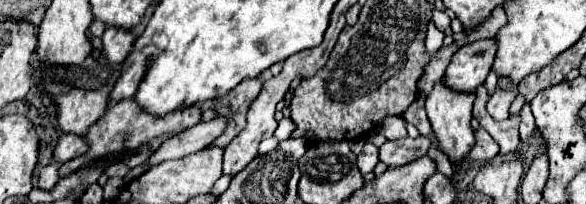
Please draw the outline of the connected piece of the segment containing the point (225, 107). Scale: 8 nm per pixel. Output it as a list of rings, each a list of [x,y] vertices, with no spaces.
[[[249,78],[249,80],[243,80],[239,86],[235,86],[229,94],[225,94],[223,98],[217,100],[219,104],[213,106],[217,110],[217,116],[227,116],[231,124],[225,130],[225,134],[221,134],[221,138],[217,138],[217,142],[213,142],[215,146],[225,148],[245,128],[247,108],[257,98],[261,86],[263,86],[263,80]]]

